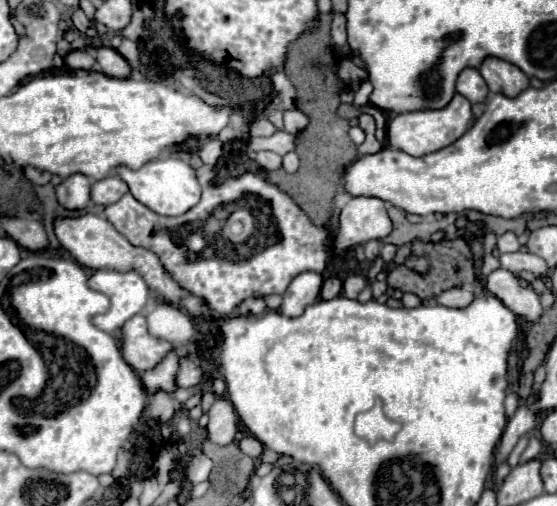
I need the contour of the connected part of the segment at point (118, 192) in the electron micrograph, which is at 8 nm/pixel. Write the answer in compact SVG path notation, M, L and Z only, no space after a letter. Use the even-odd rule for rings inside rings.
M106 176L104 180L98 180L92 184L92 202L94 204L114 204L128 192L128 186L118 176Z

